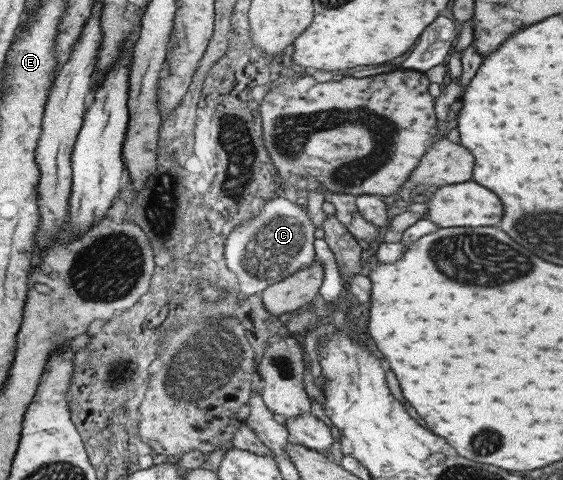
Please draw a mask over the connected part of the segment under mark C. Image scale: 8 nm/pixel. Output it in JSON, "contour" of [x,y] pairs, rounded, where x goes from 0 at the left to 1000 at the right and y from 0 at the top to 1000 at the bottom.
{"contour":[[[490,410],[487,419],[472,421],[455,452],[423,465],[398,502],[401,556],[423,581],[419,623],[435,625],[440,617],[462,615],[471,598],[551,552],[558,544],[558,477],[542,435]]]}

